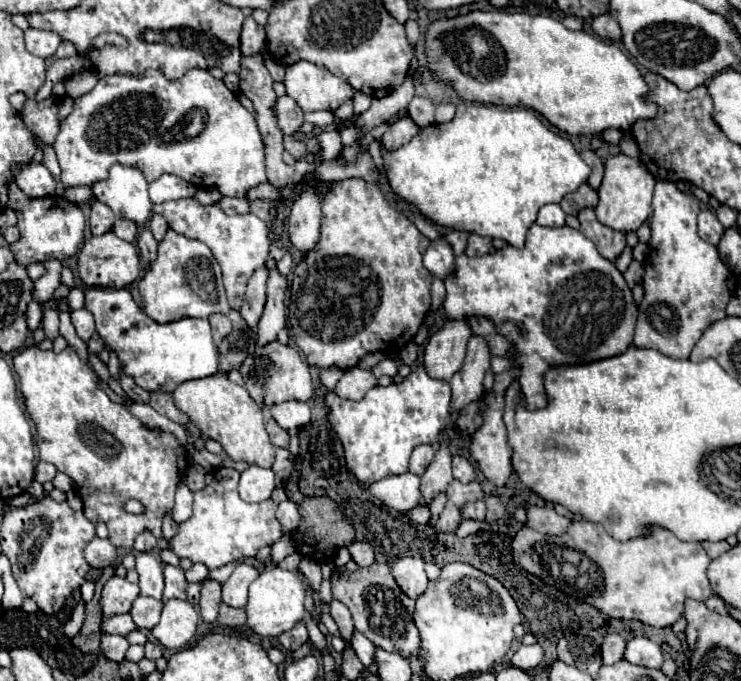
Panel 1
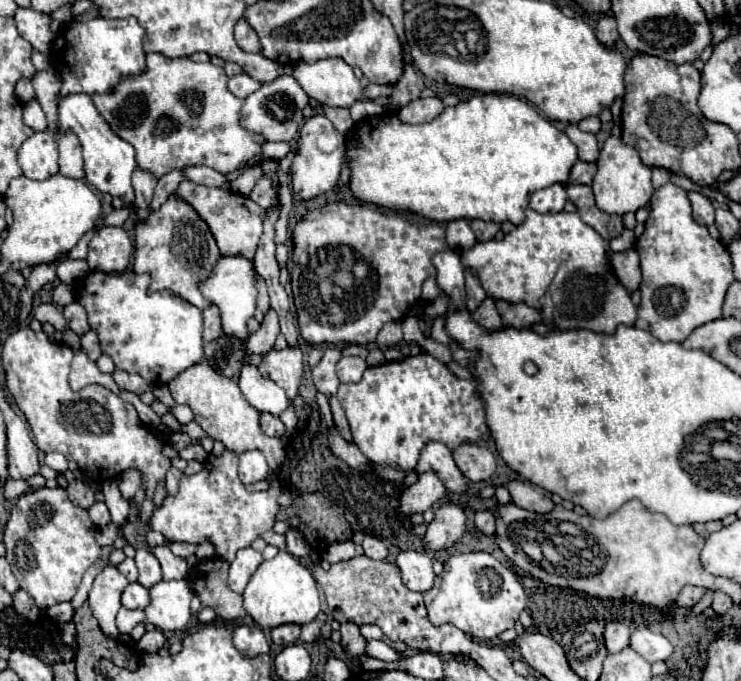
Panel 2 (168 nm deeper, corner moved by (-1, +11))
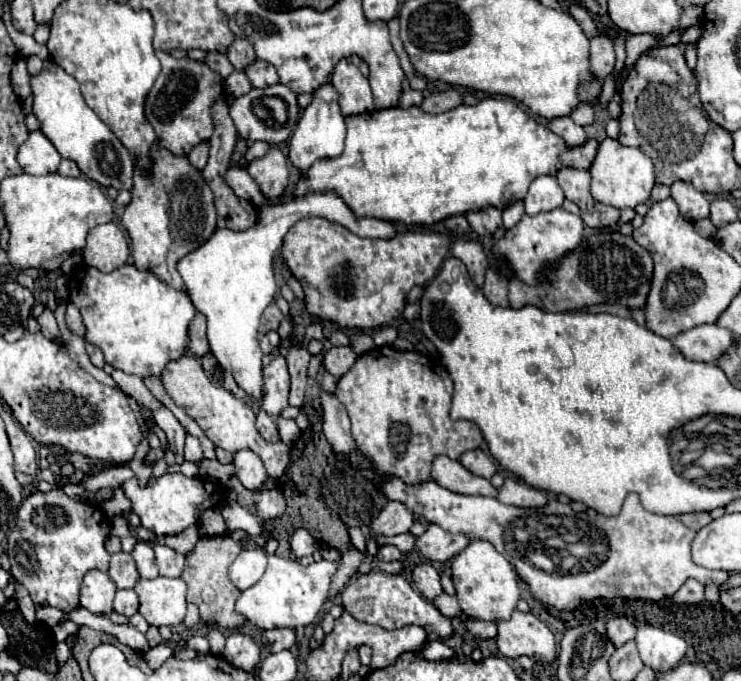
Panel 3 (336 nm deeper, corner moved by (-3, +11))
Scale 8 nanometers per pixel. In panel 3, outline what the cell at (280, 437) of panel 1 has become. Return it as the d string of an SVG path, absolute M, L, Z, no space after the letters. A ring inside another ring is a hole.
M260 410L258 416L256 416L256 428L258 428L258 432L262 434L264 440L268 440L268 442L278 442L280 440L274 418L268 416L264 410Z

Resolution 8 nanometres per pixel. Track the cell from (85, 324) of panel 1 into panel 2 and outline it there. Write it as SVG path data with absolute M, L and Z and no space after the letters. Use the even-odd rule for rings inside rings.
M74 300L74 302L68 304L68 306L64 306L64 318L66 318L70 330L76 332L78 336L82 336L82 334L86 334L86 332L90 330L86 310L82 308L82 304L78 304L78 300Z

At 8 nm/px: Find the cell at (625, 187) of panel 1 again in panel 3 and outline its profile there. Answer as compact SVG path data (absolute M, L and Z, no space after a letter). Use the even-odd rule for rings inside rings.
M606 138L598 146L598 154L590 166L590 192L592 196L602 202L610 204L614 208L634 208L640 202L646 202L650 198L650 190L654 186L654 166L652 160L638 148L622 146L618 140Z

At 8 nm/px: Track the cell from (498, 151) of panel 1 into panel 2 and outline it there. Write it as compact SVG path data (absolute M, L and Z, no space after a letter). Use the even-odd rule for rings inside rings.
M476 94L456 106L444 108L432 122L418 126L404 124L396 114L380 114L362 118L354 124L350 136L360 138L360 146L350 152L350 190L356 198L376 206L394 210L410 210L424 218L450 222L450 220L486 220L486 222L512 222L522 224L528 196L552 184L566 184L578 148L554 124L538 116L538 112L522 98L510 94Z

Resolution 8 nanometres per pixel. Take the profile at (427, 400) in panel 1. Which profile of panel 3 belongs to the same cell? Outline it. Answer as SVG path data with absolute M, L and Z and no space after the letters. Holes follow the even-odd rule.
M380 346L380 348L374 348L362 356L358 356L356 364L338 380L336 384L336 392L338 400L346 406L348 410L348 416L352 420L352 438L354 438L354 444L356 444L356 450L368 458L368 462L380 472L380 474L392 474L394 478L398 480L404 480L406 484L422 484L422 482L428 482L430 480L430 466L432 466L432 460L440 454L448 456L448 458L460 458L460 454L468 452L468 450L476 450L480 444L482 444L482 432L478 430L478 426L474 422L468 422L468 420L450 420L448 412L450 412L450 404L452 404L452 380L446 372L446 368L440 364L440 362L432 362L428 356L424 354L418 354L418 352L402 352L402 350L396 350L392 346Z

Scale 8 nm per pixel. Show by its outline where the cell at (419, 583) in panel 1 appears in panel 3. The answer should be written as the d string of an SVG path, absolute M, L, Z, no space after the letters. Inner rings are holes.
M420 564L412 572L412 580L416 588L422 592L426 600L434 600L436 596L442 594L442 584L440 584L440 574L430 566L430 564Z

